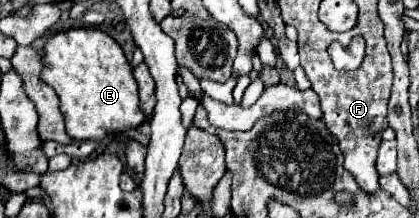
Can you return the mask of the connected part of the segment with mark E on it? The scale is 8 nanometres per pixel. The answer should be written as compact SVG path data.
M74 28L68 32L54 34L44 46L44 68L42 80L50 84L60 98L60 112L66 120L66 134L74 140L94 140L100 142L106 136L124 136L128 130L138 128L146 122L146 114L140 110L138 86L132 76L132 66L126 60L122 48L106 32L92 28Z

